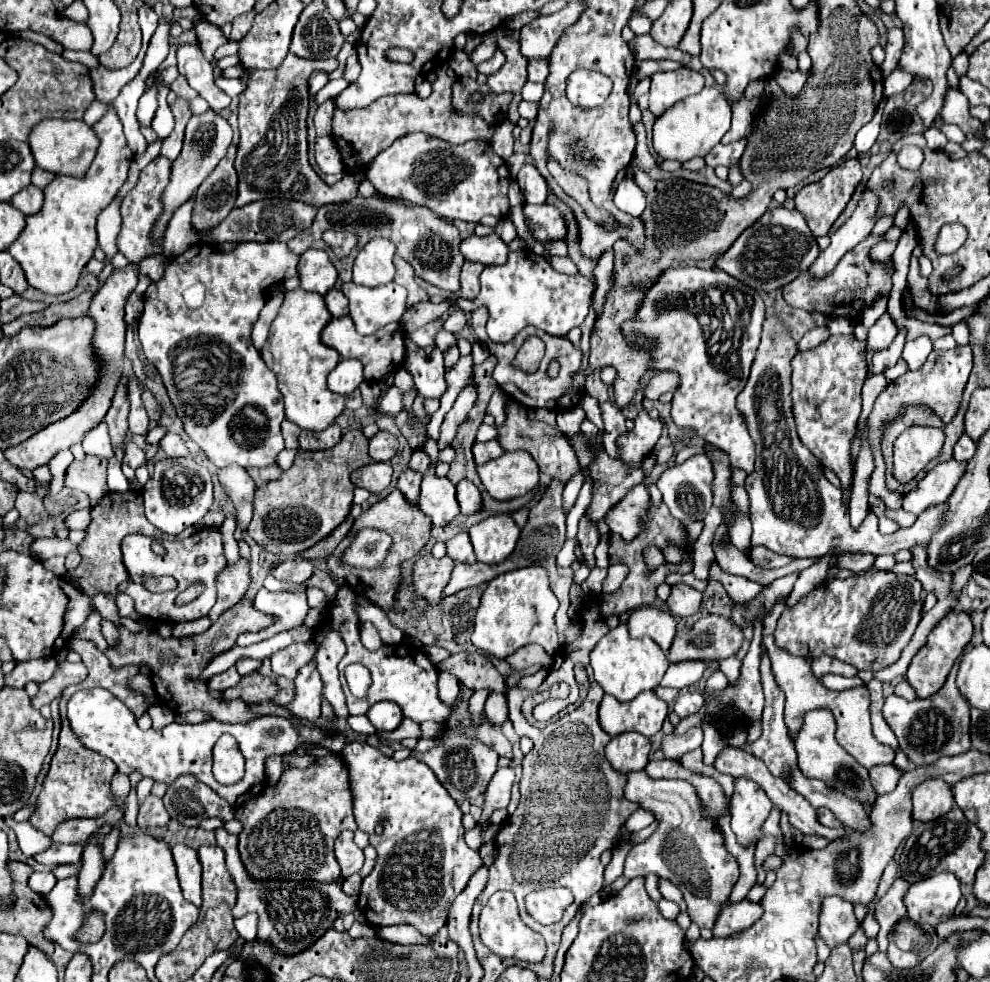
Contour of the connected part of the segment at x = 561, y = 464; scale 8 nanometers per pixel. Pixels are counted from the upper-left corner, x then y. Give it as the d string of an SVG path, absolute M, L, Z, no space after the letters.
M510 402L506 406L506 420L502 426L498 426L498 438L500 446L508 452L516 452L516 450L526 450L538 464L540 472L552 476L552 478L560 478L564 482L568 482L572 478L572 474L578 472L578 458L574 454L574 450L570 448L570 442L566 440L564 432L558 426L550 426L546 422L540 420L530 420L526 408L518 406L518 402Z

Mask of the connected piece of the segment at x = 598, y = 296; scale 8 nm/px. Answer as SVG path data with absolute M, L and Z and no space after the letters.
M606 250L604 258L596 262L596 268L594 268L594 278L596 278L596 294L594 294L594 312L596 312L596 318L602 314L602 306L604 306L604 300L606 300L606 294L608 290L612 290L612 266L614 264L614 252L612 250Z

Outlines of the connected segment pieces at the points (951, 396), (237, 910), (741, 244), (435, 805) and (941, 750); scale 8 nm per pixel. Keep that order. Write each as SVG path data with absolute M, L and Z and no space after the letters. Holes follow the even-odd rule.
M958 346L954 350L933 350L926 360L926 364L920 370L908 370L897 380L888 384L888 388L878 396L872 411L868 416L868 439L872 442L872 450L874 450L874 474L870 478L870 494L876 494L878 498L884 500L888 510L898 510L902 508L902 494L894 494L892 490L888 490L884 486L884 456L882 456L882 432L884 432L884 420L894 420L896 416L900 416L902 406L914 404L924 405L932 408L934 414L938 414L942 418L942 422L950 422L956 412L960 408L962 402L962 394L968 382L968 376L973 367L973 353L968 346Z
M224 828L216 830L218 846L226 852L226 866L232 874L236 886L238 886L238 902L232 910L234 918L240 918L248 912L258 912L258 938L268 940L272 946L276 946L282 954L298 954L304 948L308 948L312 942L316 942L328 928L332 928L332 922L342 916L350 914L358 908L358 896L348 896L342 892L340 882L324 884L324 882L284 882L284 880L266 880L258 882L256 878L250 878L246 874L246 868L242 866L242 860L238 858L238 836L230 834Z
M774 206L764 214L762 222L758 218L736 238L736 242L716 260L716 268L732 274L740 282L746 282L746 286L754 286L758 292L772 292L806 272L818 254L820 248L804 216L798 210Z
M358 740L344 746L342 758L350 770L358 830L370 836L378 852L378 862L362 880L358 894L366 920L372 926L410 924L422 936L434 936L444 926L454 898L482 866L478 852L464 842L458 804L434 772L414 756L396 762L366 740ZM380 818L386 818L386 824L384 832L376 834L374 826Z
M956 668L950 672L946 684L926 700L916 698L908 702L896 694L888 696L882 716L914 766L934 764L942 756L956 756L970 750L970 704L966 704L956 686Z

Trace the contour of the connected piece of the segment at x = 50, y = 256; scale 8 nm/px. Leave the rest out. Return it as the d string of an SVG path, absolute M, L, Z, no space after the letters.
M110 110L96 126L94 132L100 138L98 154L84 178L56 176L44 190L44 206L38 214L26 218L26 228L20 238L12 242L8 252L22 266L26 280L32 288L60 296L76 288L82 268L94 256L96 242L96 218L112 202L122 184L126 182L132 152L126 146L122 124Z

